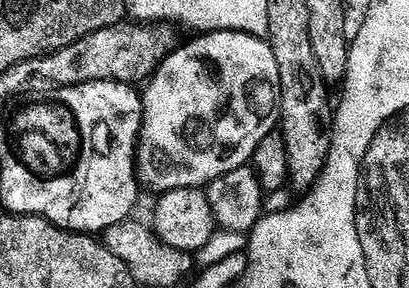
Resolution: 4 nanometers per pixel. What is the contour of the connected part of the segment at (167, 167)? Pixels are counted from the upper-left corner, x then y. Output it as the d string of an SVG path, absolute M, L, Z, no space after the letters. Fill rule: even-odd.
M208 32L193 37L191 44L183 43L175 49L165 62L155 70L145 85L146 93L140 100L142 110L142 129L140 135L140 147L136 152L136 160L139 165L146 164L146 172L150 180L159 188L159 193L171 192L174 189L205 189L214 180L221 180L237 168L247 167L254 159L256 146L268 138L268 134L275 131L280 120L280 70L276 62L276 54L272 50L270 41L259 36L249 36L246 32Z

